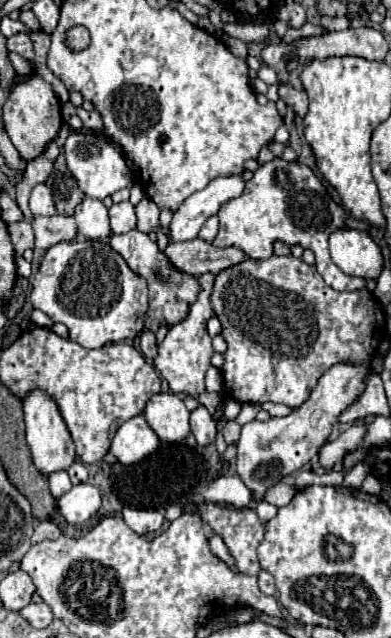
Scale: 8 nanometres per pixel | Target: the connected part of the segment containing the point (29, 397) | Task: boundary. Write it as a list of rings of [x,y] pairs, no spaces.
[[[32,389],[26,393],[26,397],[22,399],[24,403],[24,423],[26,423],[26,441],[30,445],[32,451],[32,461],[34,465],[40,469],[40,473],[50,475],[54,471],[60,469],[68,469],[74,459],[74,441],[70,437],[70,431],[60,415],[60,409],[54,401],[54,397],[50,397],[46,391],[42,389]]]

